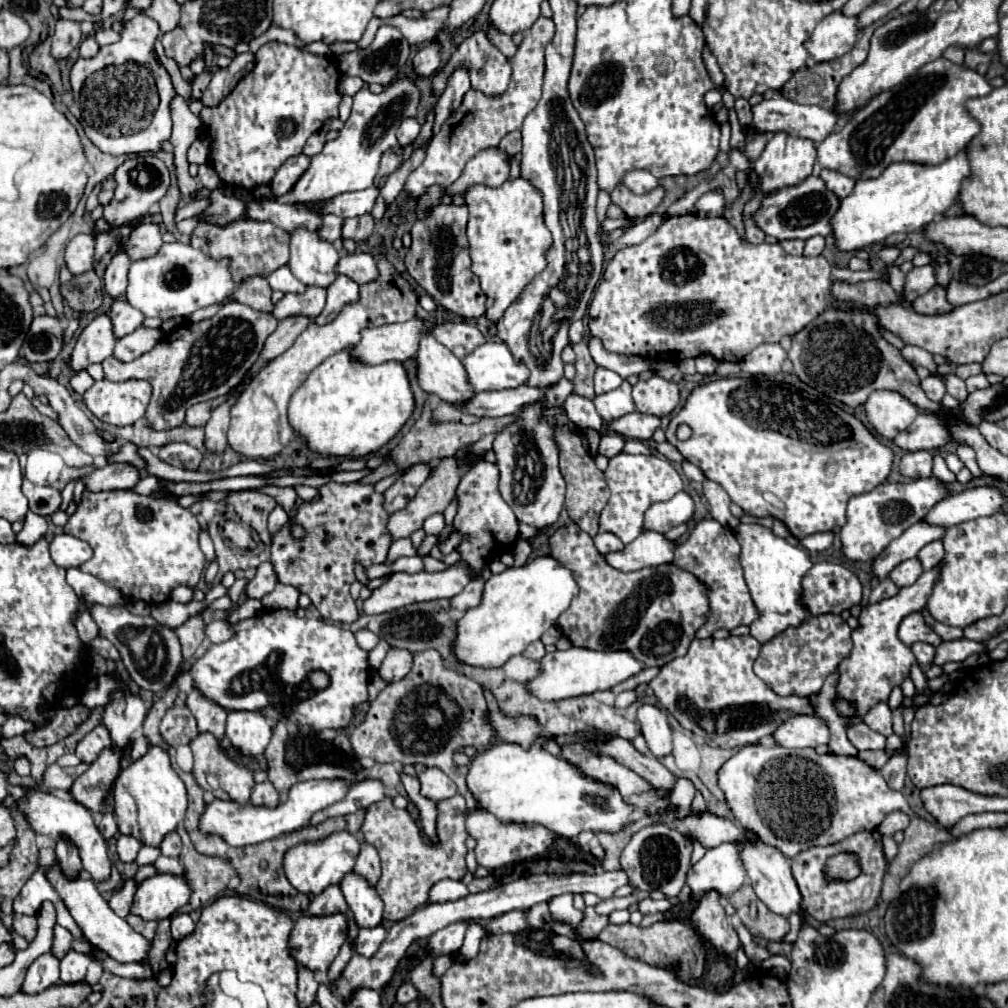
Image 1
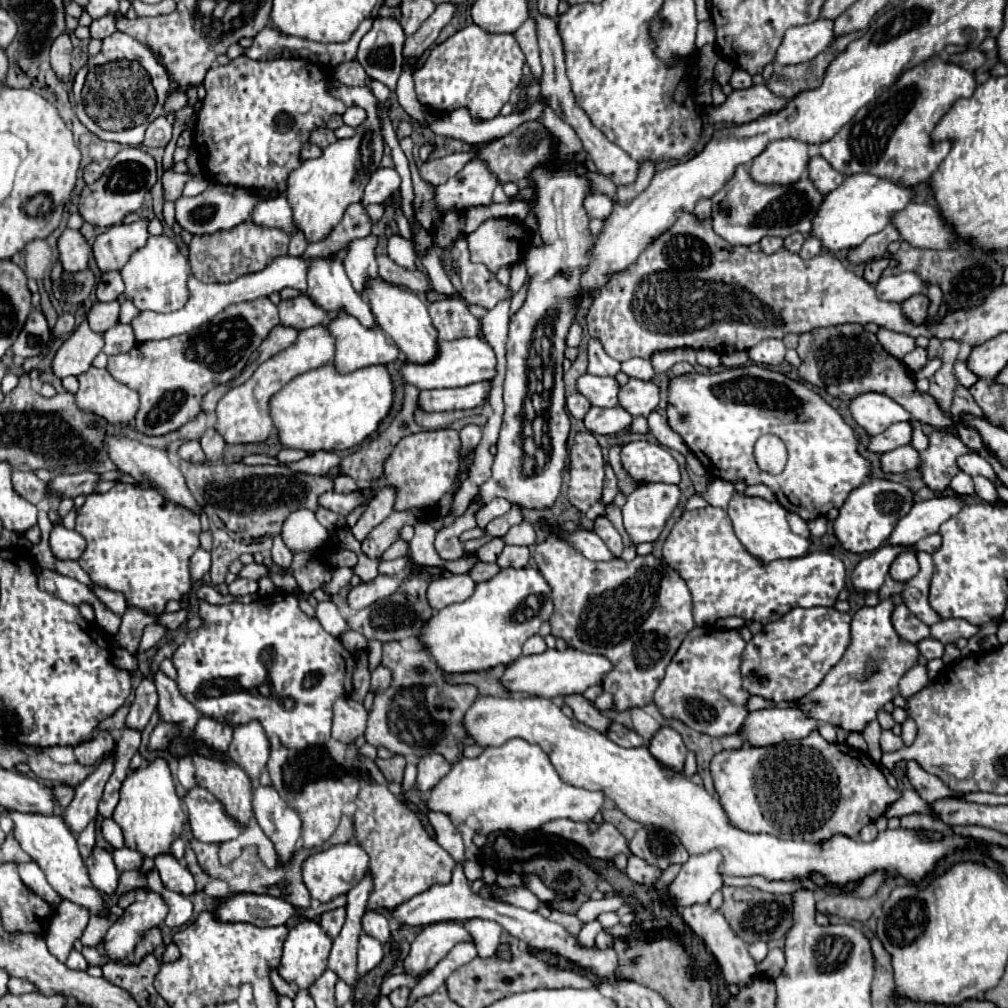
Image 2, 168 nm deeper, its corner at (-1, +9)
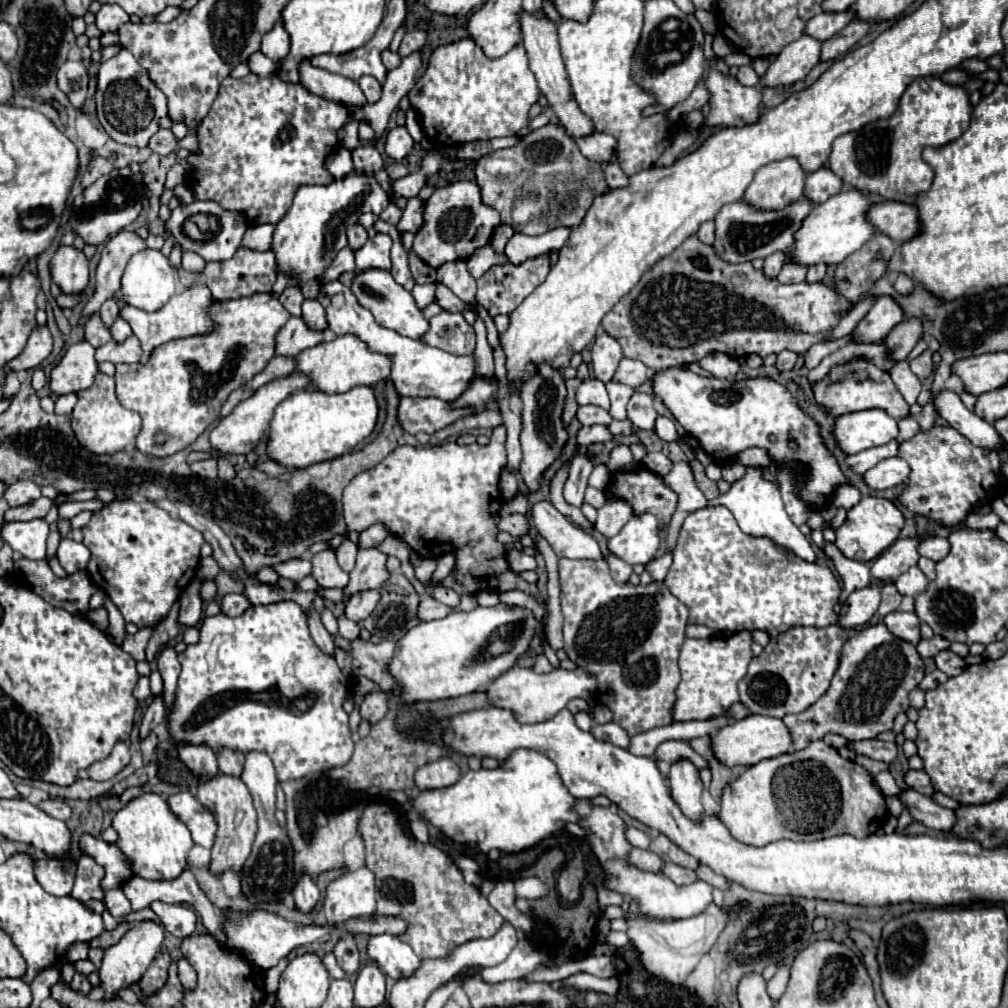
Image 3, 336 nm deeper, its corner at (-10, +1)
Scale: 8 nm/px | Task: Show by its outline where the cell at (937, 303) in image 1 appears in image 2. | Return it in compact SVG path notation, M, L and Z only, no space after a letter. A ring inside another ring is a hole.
M915 294L915 296L911 296L909 300L905 300L905 302L901 304L901 310L903 310L905 318L909 318L909 322L923 324L927 306L929 306L929 298L927 298L925 294Z

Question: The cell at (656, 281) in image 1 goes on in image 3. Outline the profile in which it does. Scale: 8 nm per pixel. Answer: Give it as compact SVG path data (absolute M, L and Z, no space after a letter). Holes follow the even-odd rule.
M690 236L668 258L662 258L654 264L654 268L642 274L640 282L602 318L602 328L606 334L618 340L624 358L640 360L654 372L662 372L698 362L698 358L704 358L710 352L724 352L738 360L746 358L748 354L766 358L768 354L778 354L782 350L802 354L812 344L828 338L850 308L852 302L824 282L780 284L776 278L768 278L764 270L754 270L750 262L738 266L726 264L716 256L712 246L700 242L698 236ZM718 290L724 290L724 300L716 300Z

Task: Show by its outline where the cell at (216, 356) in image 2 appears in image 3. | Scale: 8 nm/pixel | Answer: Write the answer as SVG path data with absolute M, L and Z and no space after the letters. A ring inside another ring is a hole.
M252 294L252 296L246 296L246 298L238 298L238 300L226 300L226 302L214 302L214 318L218 318L218 330L206 338L184 338L182 342L168 342L166 346L158 346L158 350L154 350L154 354L150 356L150 360L146 364L118 364L116 366L116 396L118 400L122 402L122 406L130 408L130 410L136 410L140 416L142 416L142 430L136 438L136 448L142 450L144 454L150 454L150 456L156 456L156 458L164 458L164 456L170 456L178 450L184 450L188 444L192 444L210 424L214 424L220 416L220 408L224 404L224 400L228 398L228 394L240 386L244 386L248 380L252 380L254 374L258 374L266 362L274 356L274 348L276 348L276 336L278 332L284 328L284 324L288 322L290 314L284 310L284 306L278 302L278 298L274 294Z

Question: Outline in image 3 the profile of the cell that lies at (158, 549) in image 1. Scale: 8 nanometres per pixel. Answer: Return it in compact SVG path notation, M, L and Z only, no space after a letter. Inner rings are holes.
M112 500L102 510L92 514L90 522L82 528L82 534L84 544L92 554L88 564L92 582L110 596L110 600L122 612L124 620L134 622L138 628L156 628L158 622L166 618L182 590L192 582L200 564L200 548L204 544L204 538L196 528L184 520L174 520L166 510L150 500Z

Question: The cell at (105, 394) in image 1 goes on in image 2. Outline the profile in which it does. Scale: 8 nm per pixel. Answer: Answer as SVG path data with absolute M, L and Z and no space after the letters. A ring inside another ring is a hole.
M93 366L79 376L75 398L81 410L105 418L109 424L133 424L139 410L139 396L135 390L119 384L107 370Z

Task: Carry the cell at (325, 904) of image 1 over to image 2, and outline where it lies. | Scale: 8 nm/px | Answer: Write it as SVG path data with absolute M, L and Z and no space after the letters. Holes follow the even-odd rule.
M335 908L335 910L329 910L329 912L323 912L321 918L319 918L319 924L321 928L329 934L329 938L337 938L337 934L341 932L343 928L343 922L345 922L345 908Z

